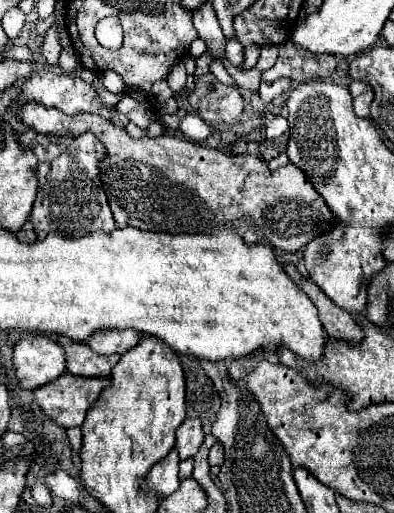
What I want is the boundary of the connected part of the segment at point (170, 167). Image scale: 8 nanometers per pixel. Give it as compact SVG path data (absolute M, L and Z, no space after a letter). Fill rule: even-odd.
M36 101L24 103L18 113L26 127L42 135L96 135L106 147L106 157L100 161L98 169L118 227L164 233L206 233L246 217L276 249L298 251L332 221L330 209L320 199L318 191L292 163L268 171L266 161L248 153L226 155L208 145L170 135L132 139L124 127L100 115L66 115Z

